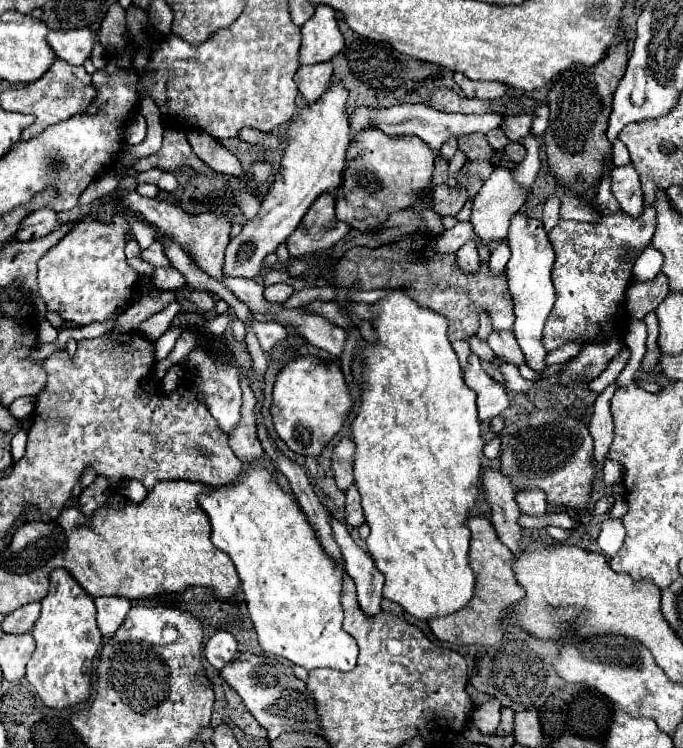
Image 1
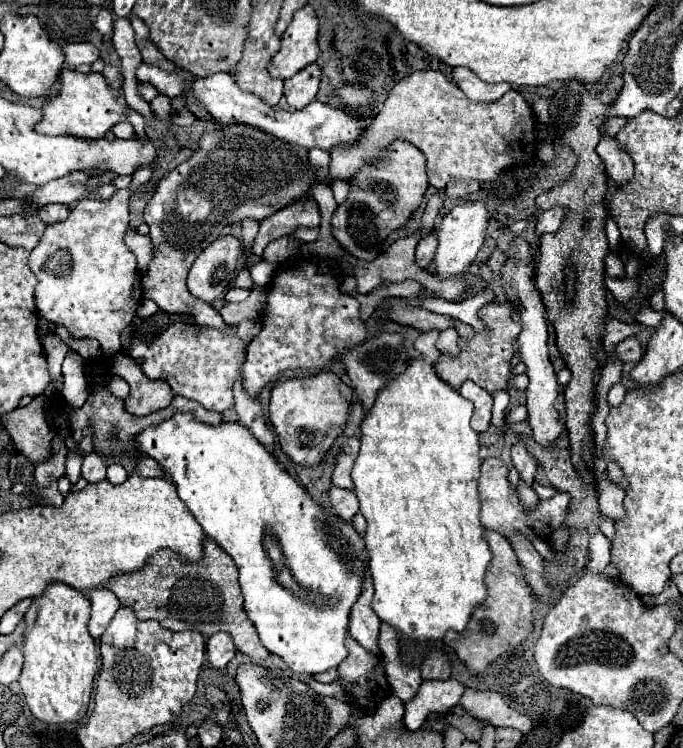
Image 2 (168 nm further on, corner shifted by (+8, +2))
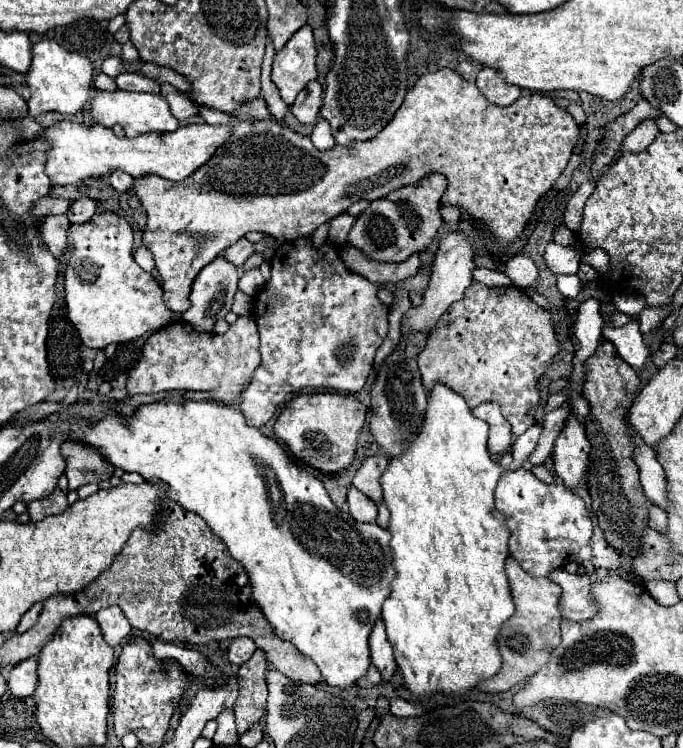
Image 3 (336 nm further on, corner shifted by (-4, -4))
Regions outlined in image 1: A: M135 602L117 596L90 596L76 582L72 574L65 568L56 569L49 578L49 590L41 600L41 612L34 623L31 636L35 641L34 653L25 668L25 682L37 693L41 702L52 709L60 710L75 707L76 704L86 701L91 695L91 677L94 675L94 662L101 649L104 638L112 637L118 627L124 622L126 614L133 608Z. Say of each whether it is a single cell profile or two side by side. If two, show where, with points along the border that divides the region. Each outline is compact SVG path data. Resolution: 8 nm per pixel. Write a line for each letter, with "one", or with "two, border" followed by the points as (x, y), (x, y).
A: two, border (95, 599), (94, 607), (96, 610), (97, 627), (104, 637)

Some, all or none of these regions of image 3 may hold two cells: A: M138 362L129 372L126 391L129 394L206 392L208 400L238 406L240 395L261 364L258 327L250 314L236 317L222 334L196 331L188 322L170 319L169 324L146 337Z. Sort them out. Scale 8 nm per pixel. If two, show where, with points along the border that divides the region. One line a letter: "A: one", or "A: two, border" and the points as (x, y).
A: one

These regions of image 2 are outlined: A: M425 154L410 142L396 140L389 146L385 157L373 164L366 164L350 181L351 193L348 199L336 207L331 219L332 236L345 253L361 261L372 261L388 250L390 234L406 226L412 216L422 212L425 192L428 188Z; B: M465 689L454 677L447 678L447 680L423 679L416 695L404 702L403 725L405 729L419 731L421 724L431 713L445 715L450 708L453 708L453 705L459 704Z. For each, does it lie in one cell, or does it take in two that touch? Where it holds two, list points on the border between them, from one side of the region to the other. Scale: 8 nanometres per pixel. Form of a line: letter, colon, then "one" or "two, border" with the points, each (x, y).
A: one
B: one

